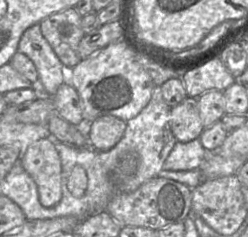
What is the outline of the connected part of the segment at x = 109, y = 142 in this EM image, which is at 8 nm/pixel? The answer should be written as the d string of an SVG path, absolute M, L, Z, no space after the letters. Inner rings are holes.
M114 116L99 117L86 127L88 147L98 151L107 151L114 147L122 138L126 122Z

